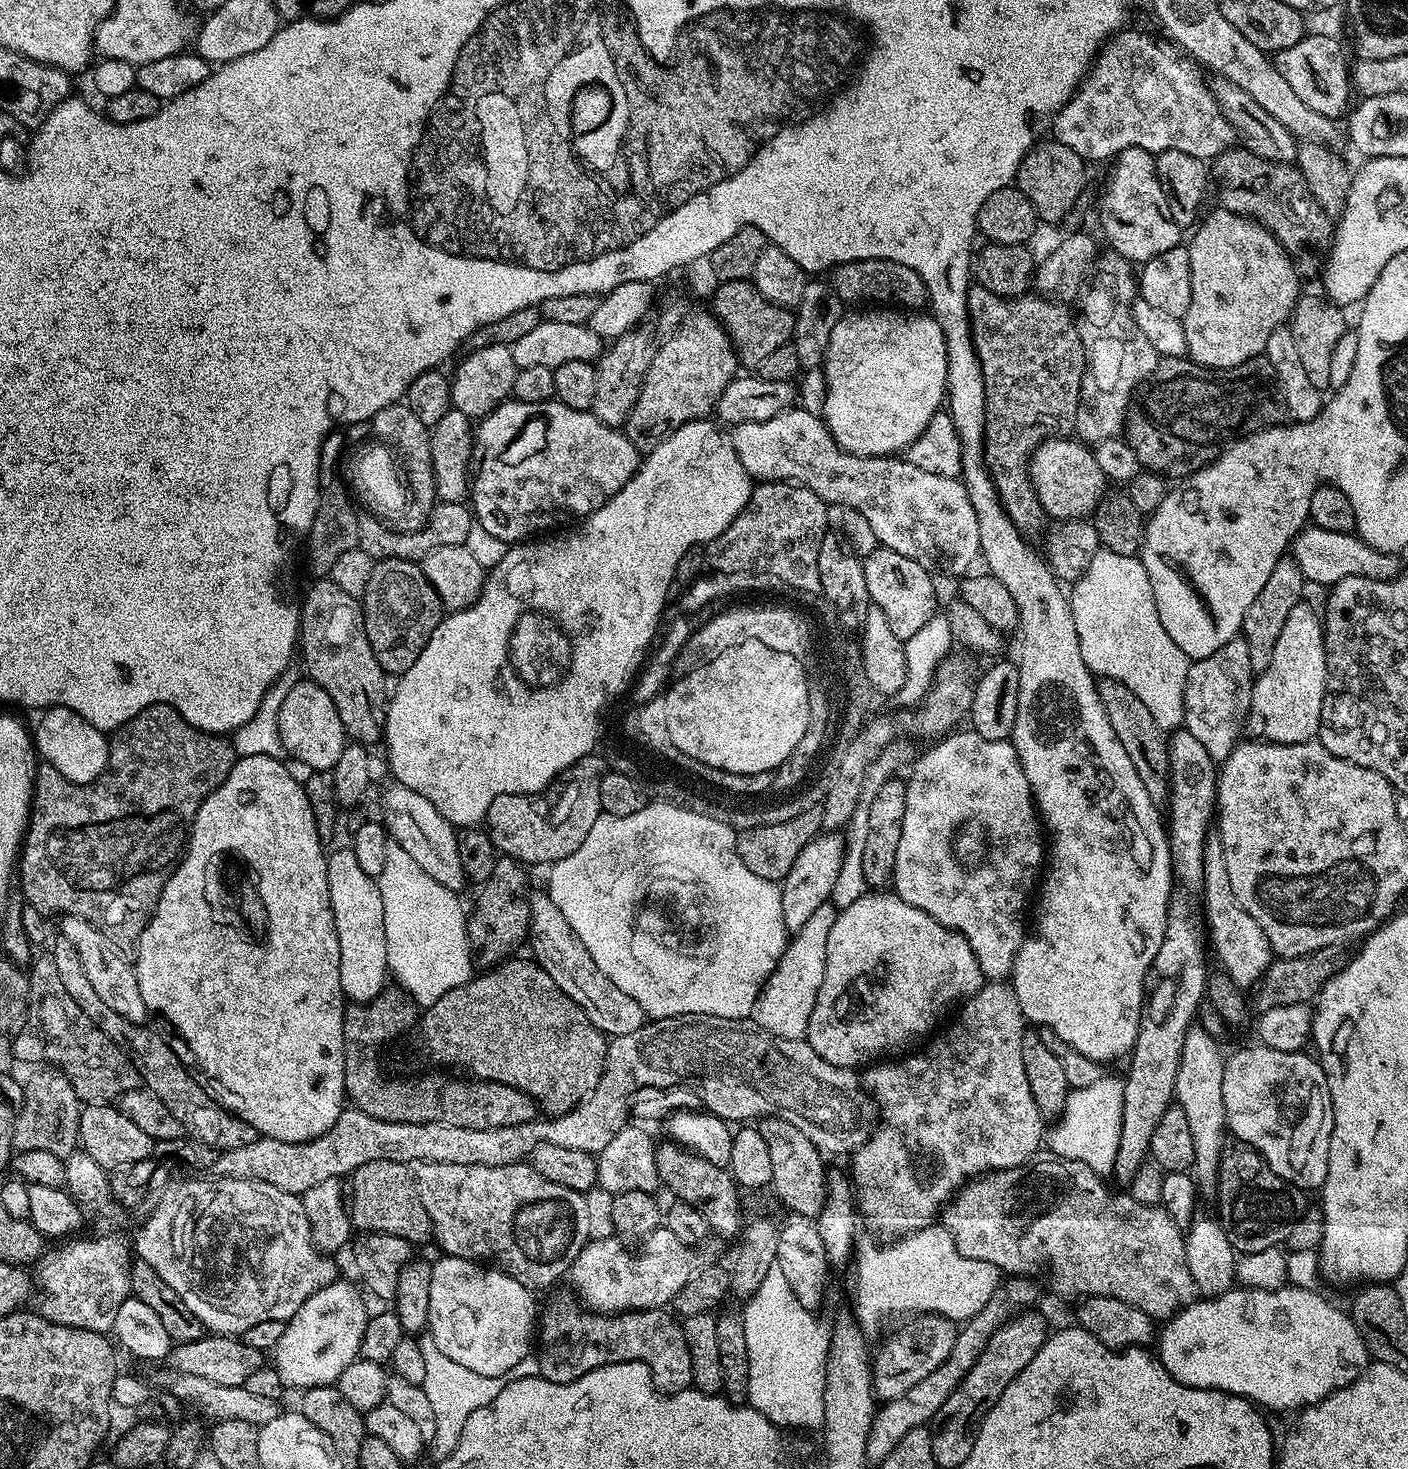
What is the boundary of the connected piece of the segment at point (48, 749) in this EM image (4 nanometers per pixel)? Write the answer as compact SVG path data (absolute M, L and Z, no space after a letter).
M49 708L34 727L34 747L43 763L54 766L62 778L75 784L92 784L108 767L109 737L88 716L69 708Z

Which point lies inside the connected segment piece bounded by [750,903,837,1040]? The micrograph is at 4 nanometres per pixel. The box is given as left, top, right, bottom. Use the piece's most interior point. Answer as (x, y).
(783, 1007)

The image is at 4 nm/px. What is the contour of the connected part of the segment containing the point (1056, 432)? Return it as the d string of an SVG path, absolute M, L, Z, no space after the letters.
M979 286L968 293L968 321L972 327L972 345L984 375L984 464L1000 497L1000 505L1021 530L1036 528L1045 519L1028 476L1028 457L1044 440L1060 438L1073 431L1080 387L1084 377L1086 353L1080 341L1077 321L1063 303L1039 294L1005 298L990 294Z

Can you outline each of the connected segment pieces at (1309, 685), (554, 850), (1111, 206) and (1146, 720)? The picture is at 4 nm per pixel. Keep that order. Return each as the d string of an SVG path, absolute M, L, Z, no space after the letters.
M1301 602L1290 610L1286 617L1286 626L1282 626L1282 634L1278 634L1278 642L1274 642L1274 650L1270 662L1251 681L1252 697L1246 700L1246 728L1258 740L1269 740L1272 744L1306 744L1319 733L1322 718L1322 702L1324 687L1328 677L1328 651L1324 649L1324 625L1321 617L1307 602Z
M568 784L564 792L556 793L553 790L543 794L502 794L490 802L490 810L486 817L486 831L492 839L497 853L519 860L525 866L531 864L557 864L562 858L574 854L578 846L582 846L583 835L560 836L560 828L556 823L567 812L576 808L575 800L580 796L580 788L576 784Z
M1124 148L1116 153L1114 163L1116 165L1112 168L1112 177L1109 178L1108 185L1104 188L1104 197L1100 200L1100 228L1112 247L1109 249L1129 262L1143 262L1177 247L1181 243L1182 229L1168 213L1168 195L1156 176L1155 155L1141 148Z
M1100 678L1096 680L1096 693L1102 702L1102 710L1106 710L1106 718L1118 738L1122 742L1122 750L1130 757L1130 763L1138 778L1142 778L1142 786L1146 786L1146 794L1157 806L1163 805L1168 798L1168 736L1165 729L1154 722L1154 714L1142 703L1142 698L1134 694L1125 684L1117 680Z

